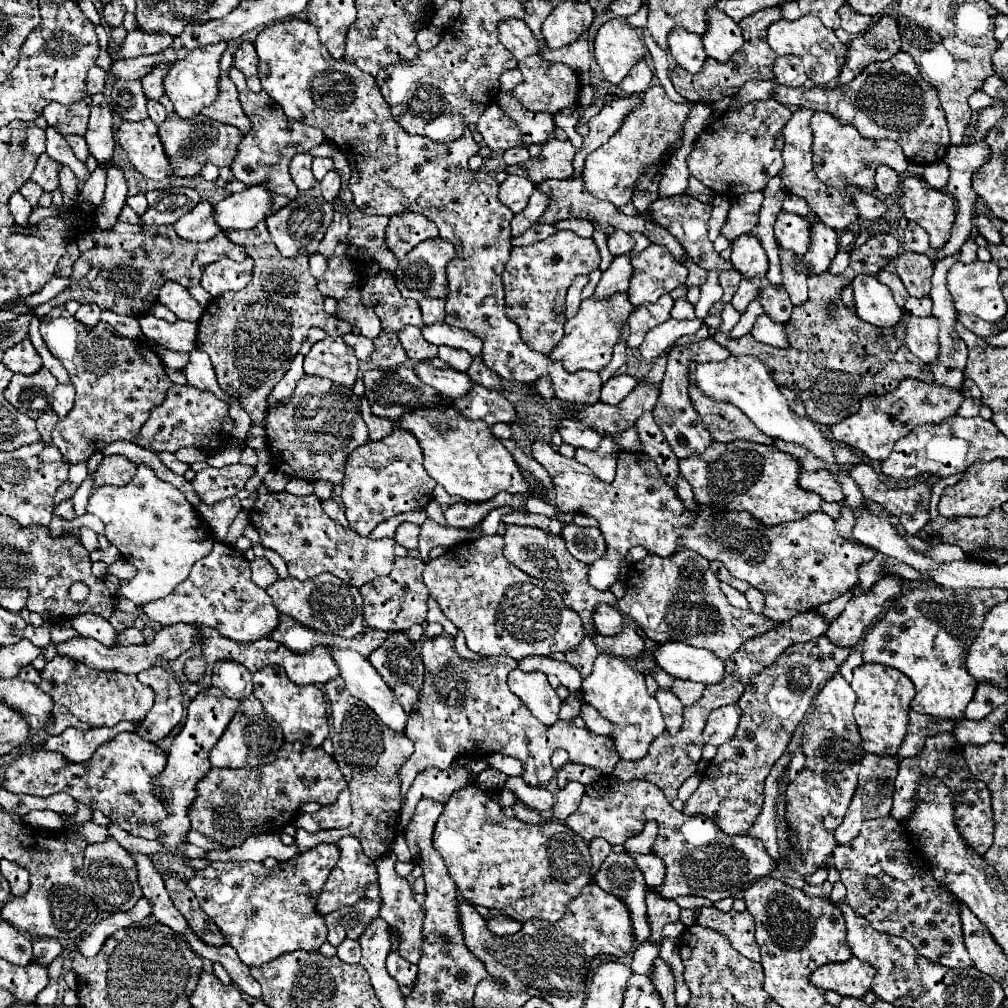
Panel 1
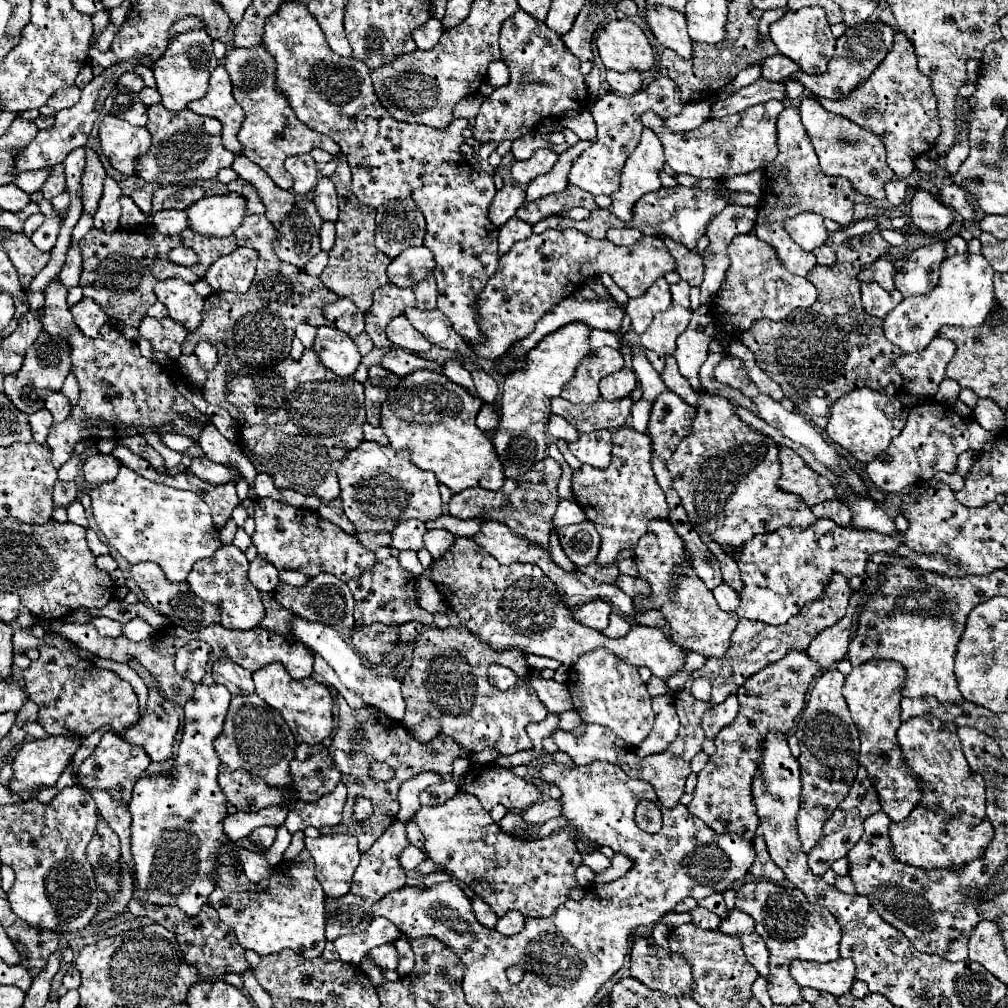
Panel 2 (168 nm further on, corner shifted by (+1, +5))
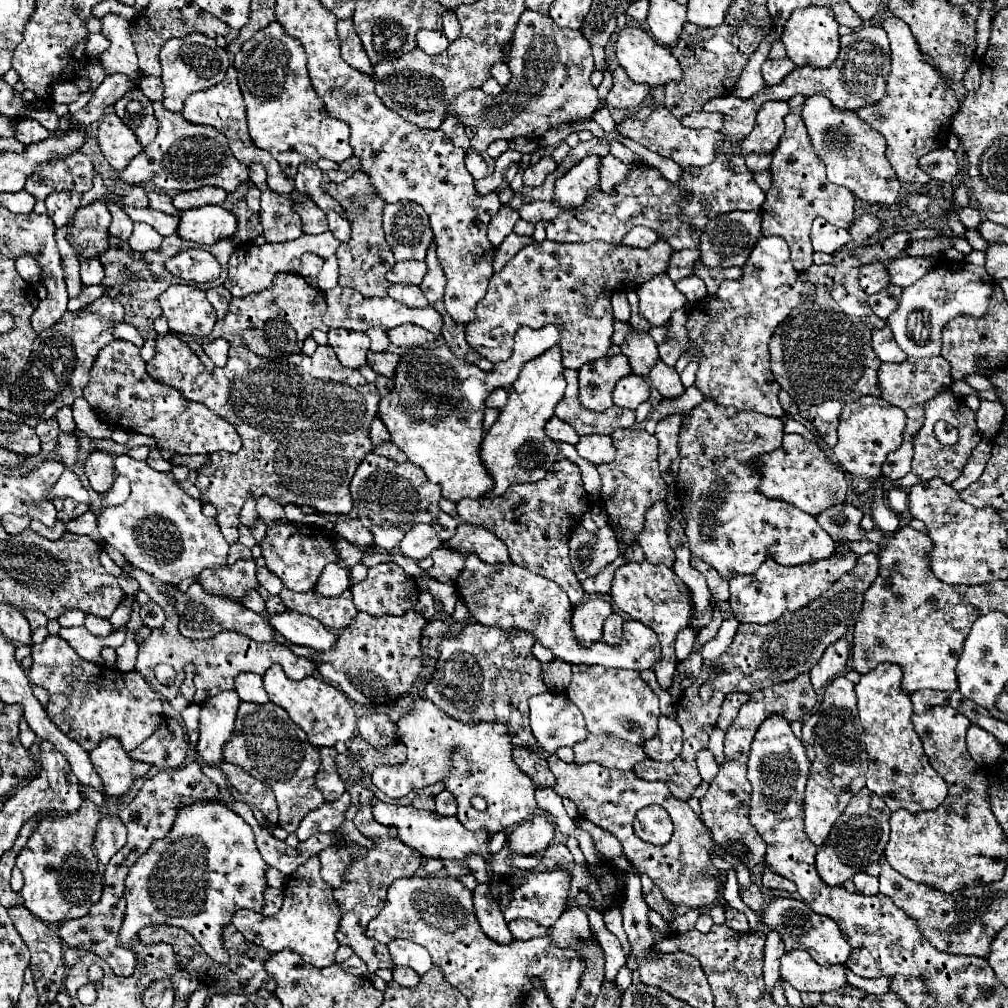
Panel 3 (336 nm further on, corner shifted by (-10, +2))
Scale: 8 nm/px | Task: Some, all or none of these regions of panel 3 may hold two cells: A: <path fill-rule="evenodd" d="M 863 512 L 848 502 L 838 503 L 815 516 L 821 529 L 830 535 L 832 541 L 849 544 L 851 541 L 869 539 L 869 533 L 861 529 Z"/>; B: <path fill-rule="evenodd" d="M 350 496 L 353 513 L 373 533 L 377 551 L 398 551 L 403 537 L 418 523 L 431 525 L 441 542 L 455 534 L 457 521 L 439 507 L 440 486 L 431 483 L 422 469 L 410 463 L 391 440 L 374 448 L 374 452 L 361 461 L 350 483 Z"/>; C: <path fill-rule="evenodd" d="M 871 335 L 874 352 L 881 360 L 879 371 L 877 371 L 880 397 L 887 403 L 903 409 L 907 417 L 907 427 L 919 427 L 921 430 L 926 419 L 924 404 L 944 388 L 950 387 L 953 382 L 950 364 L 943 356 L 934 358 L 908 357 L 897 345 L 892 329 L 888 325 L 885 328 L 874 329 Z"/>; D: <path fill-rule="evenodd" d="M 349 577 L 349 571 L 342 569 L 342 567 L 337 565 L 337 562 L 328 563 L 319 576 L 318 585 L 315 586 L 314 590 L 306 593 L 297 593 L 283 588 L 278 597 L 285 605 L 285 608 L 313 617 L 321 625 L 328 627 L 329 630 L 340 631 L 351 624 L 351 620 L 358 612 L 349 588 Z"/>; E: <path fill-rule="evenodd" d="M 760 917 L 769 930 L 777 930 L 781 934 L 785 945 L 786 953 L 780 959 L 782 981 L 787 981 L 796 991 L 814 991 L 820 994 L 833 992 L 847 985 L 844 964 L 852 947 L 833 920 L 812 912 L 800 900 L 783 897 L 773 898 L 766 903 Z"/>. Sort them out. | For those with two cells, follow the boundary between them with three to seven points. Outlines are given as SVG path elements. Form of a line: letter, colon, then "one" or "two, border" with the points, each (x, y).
A: one
B: two, border (374, 452), (393, 461), (407, 461)
C: two, border (908, 358), (900, 362), (881, 362)
D: two, border (348, 588), (337, 595), (323, 595), (313, 590)
E: two, border (786, 951), (798, 947), (802, 948), (817, 963), (824, 966), (833, 964), (843, 965)

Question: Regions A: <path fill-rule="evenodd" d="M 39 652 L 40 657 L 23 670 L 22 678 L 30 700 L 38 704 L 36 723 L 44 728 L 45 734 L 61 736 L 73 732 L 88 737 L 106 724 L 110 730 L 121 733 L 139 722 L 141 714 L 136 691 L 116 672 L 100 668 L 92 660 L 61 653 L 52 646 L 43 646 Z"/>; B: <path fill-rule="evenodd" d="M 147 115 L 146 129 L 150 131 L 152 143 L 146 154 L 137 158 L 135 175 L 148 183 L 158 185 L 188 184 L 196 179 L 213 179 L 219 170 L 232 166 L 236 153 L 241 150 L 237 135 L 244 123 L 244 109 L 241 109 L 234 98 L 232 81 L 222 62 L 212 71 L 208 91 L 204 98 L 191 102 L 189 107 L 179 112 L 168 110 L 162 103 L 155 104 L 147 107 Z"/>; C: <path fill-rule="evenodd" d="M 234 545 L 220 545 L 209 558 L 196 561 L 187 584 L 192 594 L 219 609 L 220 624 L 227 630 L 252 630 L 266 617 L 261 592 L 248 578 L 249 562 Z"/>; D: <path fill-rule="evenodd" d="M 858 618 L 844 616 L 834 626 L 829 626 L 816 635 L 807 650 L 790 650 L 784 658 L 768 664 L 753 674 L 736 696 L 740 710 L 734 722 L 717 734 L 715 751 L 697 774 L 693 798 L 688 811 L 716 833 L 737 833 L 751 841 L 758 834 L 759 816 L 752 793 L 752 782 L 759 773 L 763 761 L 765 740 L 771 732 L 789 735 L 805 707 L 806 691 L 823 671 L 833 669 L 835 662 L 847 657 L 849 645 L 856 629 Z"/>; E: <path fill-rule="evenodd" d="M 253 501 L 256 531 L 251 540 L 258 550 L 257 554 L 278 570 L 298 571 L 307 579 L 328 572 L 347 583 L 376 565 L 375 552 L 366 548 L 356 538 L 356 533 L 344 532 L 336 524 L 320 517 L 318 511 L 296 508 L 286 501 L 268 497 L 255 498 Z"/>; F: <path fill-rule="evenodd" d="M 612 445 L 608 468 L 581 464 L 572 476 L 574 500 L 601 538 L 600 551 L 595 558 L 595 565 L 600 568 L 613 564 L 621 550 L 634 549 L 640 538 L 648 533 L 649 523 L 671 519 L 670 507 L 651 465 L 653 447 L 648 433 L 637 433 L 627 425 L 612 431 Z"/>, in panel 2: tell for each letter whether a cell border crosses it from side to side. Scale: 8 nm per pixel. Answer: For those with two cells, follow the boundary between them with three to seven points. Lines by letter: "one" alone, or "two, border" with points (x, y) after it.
A: one
B: two, border (188, 109), (192, 109), (202, 115), (215, 117), (221, 124), (221, 143), (235, 154)
C: one
D: two, border (807, 650), (807, 653), (822, 671)
E: one
F: one

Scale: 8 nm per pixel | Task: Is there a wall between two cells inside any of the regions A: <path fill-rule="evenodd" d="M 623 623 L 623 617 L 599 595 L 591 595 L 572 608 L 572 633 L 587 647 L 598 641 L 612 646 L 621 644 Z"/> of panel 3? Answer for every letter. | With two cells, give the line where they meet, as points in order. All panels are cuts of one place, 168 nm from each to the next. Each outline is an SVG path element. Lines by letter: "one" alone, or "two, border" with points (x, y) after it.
A: two, border (614, 611), (603, 621), (601, 640)

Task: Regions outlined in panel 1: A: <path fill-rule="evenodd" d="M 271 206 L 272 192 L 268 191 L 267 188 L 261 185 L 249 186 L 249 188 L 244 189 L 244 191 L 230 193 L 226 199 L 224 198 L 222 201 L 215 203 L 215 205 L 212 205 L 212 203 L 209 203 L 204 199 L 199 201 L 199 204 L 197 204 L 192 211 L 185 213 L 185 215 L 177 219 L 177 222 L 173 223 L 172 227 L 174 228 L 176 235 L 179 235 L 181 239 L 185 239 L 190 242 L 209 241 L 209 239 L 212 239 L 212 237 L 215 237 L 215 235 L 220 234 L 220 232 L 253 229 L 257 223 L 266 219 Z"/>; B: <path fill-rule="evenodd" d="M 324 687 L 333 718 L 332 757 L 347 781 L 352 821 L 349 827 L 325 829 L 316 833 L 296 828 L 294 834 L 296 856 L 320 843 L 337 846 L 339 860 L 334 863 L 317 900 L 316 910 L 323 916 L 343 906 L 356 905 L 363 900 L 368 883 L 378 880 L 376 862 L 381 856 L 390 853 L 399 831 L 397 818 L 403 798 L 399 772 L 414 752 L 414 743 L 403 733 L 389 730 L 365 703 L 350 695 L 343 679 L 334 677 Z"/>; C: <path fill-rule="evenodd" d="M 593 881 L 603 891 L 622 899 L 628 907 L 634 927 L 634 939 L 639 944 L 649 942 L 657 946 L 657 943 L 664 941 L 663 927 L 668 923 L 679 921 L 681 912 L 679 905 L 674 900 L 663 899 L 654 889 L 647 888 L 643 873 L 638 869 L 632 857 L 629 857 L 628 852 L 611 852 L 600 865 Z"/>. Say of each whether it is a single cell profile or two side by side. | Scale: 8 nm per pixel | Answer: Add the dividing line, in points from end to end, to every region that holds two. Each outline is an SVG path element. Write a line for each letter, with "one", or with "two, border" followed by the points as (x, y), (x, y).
A: two, border (212, 205), (212, 215), (222, 231)
B: two, border (334, 843), (341, 837), (352, 835), (360, 843), (361, 850), (375, 862)
C: two, border (649, 889), (645, 893), (644, 898), (648, 920), (648, 941)

